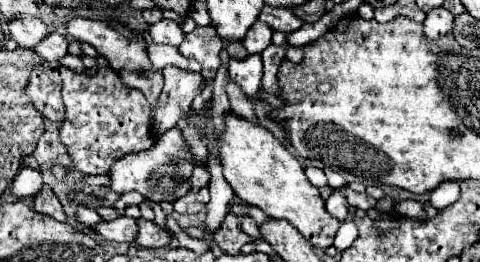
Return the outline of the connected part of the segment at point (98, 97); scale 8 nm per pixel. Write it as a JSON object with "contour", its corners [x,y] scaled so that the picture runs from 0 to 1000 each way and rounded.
{"contour":[[[125,256],[129,378],[138,447],[125,485],[125,531],[142,561],[154,637],[175,668],[221,668],[229,630],[271,584],[317,561],[313,401],[296,347],[263,332],[229,256],[204,263],[196,294],[167,286],[142,256]]]}

